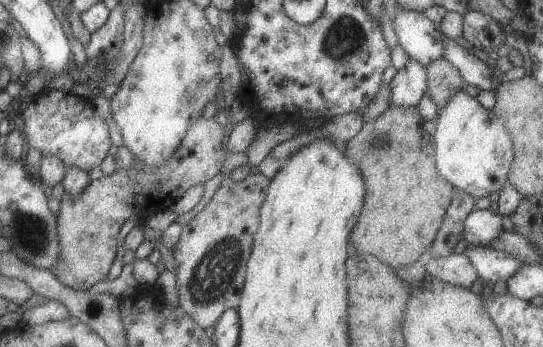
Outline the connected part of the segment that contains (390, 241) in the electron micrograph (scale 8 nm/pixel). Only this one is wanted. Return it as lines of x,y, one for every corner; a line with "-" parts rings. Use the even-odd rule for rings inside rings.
389,105
386,111
372,121
364,122
360,131
347,139
343,153
358,168
365,185
361,214
357,217
349,235
356,255
374,256
393,270
410,266
412,262
425,257
445,218
453,188
438,175
435,168
435,147
432,141
434,132
434,119
429,121
422,119
416,107
403,108
-
424,135
428,135
429,141
422,147
420,140

